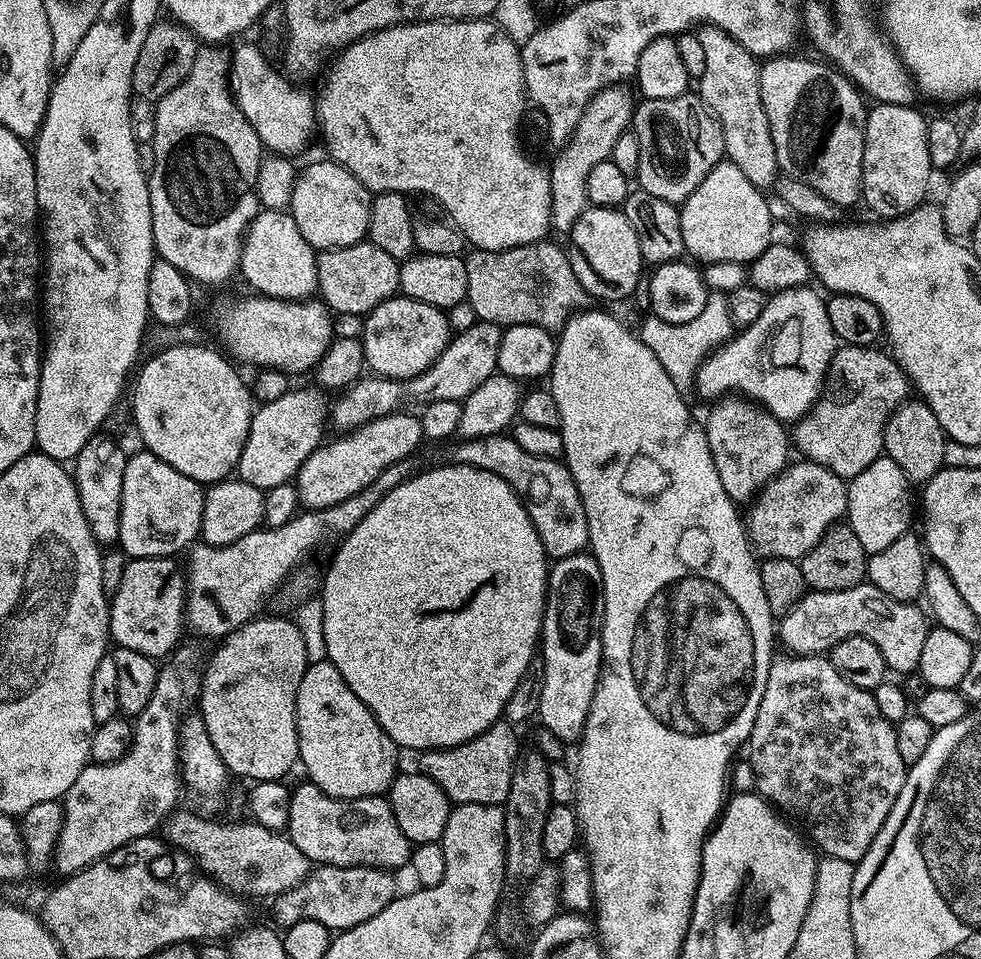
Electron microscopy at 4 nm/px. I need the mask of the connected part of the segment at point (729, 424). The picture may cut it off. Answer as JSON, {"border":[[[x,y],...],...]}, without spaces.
{"border":[[[726,398],[715,405],[704,424],[704,433],[710,442],[710,450],[714,458],[714,466],[718,470],[718,478],[722,478],[722,490],[730,494],[737,505],[755,501],[776,476],[779,476],[790,463],[788,444],[790,448],[790,432],[783,423],[769,415],[762,408],[752,405],[740,398]]]}

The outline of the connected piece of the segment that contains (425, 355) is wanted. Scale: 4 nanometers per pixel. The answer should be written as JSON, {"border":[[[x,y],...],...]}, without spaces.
{"border":[[[403,294],[383,300],[362,320],[365,365],[377,376],[389,376],[401,382],[411,380],[431,366],[440,357],[449,339],[448,318],[441,309]]]}

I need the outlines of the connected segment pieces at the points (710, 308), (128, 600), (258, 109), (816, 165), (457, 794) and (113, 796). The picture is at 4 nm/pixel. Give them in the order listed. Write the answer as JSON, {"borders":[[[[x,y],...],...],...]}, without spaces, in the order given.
{"borders":[[[[709,291],[706,306],[702,306],[702,311],[690,322],[666,322],[651,314],[645,316],[640,328],[638,327],[640,340],[650,346],[658,362],[662,362],[662,370],[670,374],[674,386],[678,386],[678,390],[683,393],[687,393],[695,385],[696,371],[700,369],[704,357],[734,335],[728,297],[723,292]]],[[[167,556],[129,559],[118,590],[111,593],[108,609],[108,631],[119,647],[164,658],[181,643],[180,635],[186,629],[188,577],[178,561]]],[[[244,44],[241,48],[232,48],[230,52],[232,65],[228,71],[228,87],[232,89],[232,96],[242,114],[254,126],[261,145],[269,153],[279,154],[285,158],[295,157],[295,152],[300,152],[315,137],[318,132],[318,117],[313,97],[308,97],[304,90],[294,90],[292,82],[286,79],[279,71],[276,72],[268,65],[269,60],[265,53],[256,44]]],[[[781,54],[760,64],[762,106],[770,122],[780,171],[814,186],[822,198],[847,210],[862,200],[862,150],[868,117],[865,97],[835,67],[819,59],[803,60],[792,55]]],[[[497,722],[487,728],[482,734],[470,738],[470,742],[462,742],[453,748],[439,750],[424,750],[419,753],[419,771],[431,780],[436,780],[442,786],[453,805],[458,804],[499,804],[503,805],[506,794],[510,794],[510,778],[514,774],[514,766],[521,755],[522,747],[516,741],[517,729],[507,722]]],[[[181,643],[159,665],[154,682],[154,694],[150,694],[150,702],[146,702],[146,710],[142,710],[134,718],[134,727],[130,732],[128,750],[116,760],[89,763],[87,768],[74,778],[74,786],[64,797],[64,826],[56,847],[54,866],[60,870],[60,876],[67,878],[73,872],[80,872],[95,860],[103,860],[113,852],[143,836],[153,835],[156,827],[167,821],[170,813],[177,807],[182,781],[180,779],[180,758],[176,746],[176,733],[180,723],[189,715],[188,712],[197,707],[204,669],[208,666],[208,656],[200,644]]]]}

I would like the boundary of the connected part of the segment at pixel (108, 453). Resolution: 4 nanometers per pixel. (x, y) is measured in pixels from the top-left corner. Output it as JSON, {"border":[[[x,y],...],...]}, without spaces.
{"border":[[[97,434],[82,446],[74,461],[74,479],[78,490],[78,502],[82,502],[82,514],[101,545],[112,546],[120,538],[120,515],[122,514],[122,478],[126,474],[128,456],[112,436]]]}

